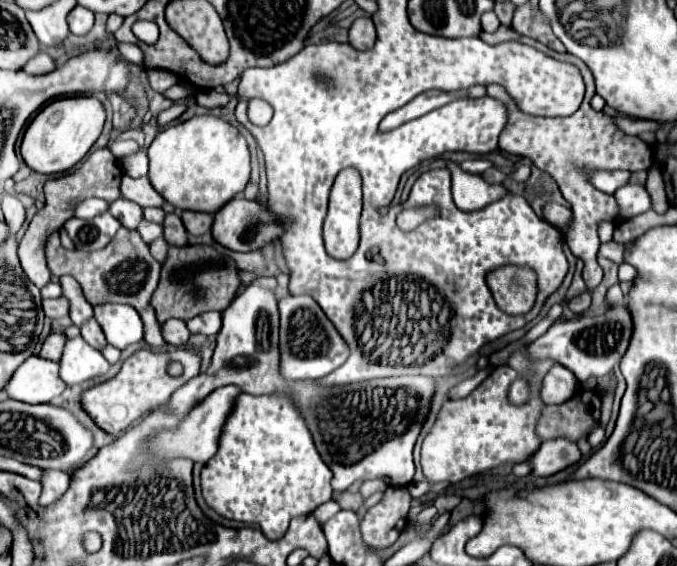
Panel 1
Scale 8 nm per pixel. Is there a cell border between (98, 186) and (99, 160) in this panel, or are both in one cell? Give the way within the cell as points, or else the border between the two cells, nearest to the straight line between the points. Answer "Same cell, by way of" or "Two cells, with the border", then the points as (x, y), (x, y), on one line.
Same cell, by way of (101, 173)

